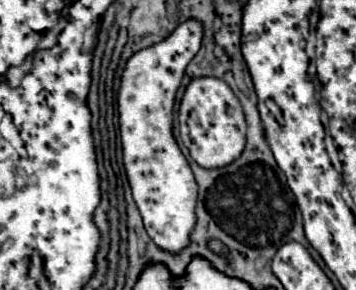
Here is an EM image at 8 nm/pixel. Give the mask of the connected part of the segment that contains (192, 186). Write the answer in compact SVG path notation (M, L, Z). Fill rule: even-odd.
M195 19L185 21L181 27L173 31L167 39L161 43L141 49L133 53L123 69L121 75L121 85L117 91L117 111L119 111L119 133L121 133L121 147L123 147L123 165L127 173L127 181L133 193L135 203L139 205L145 229L149 237L161 247L171 253L181 251L183 247L189 245L189 231L193 231L195 223L195 205L197 205L197 183L193 179L191 167L183 153L177 147L177 141L171 133L173 127L173 103L175 103L175 93L181 85L185 67L193 59L193 55L201 47L201 23Z

